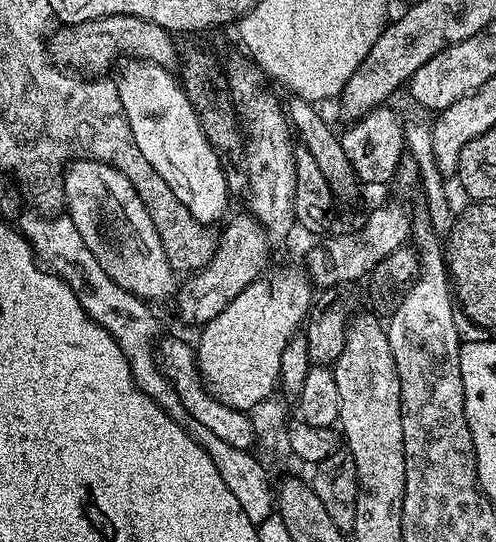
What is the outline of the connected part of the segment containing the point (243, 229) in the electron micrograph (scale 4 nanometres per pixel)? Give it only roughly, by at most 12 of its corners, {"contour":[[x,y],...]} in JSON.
{"contour":[[253,217],[229,218],[214,258],[176,293],[178,313],[207,325],[270,261]]}

